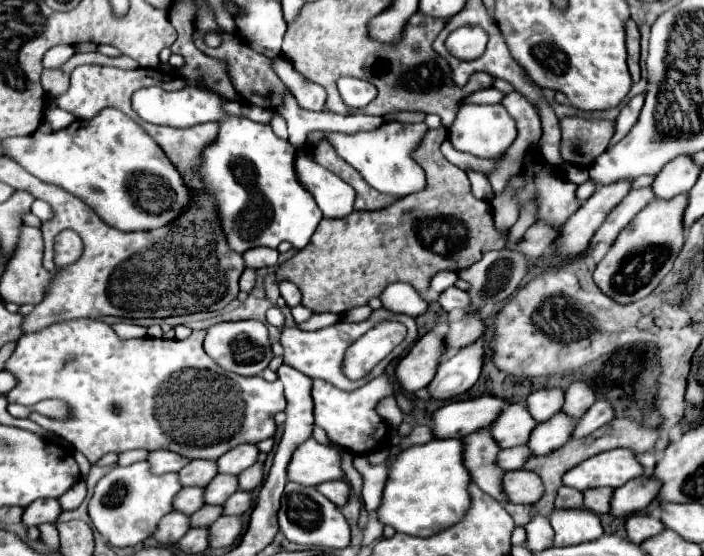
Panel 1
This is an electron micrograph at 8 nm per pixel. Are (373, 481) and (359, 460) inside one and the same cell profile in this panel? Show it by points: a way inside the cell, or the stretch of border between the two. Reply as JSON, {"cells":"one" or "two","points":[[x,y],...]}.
{"cells":"one","points":[[366,471]]}

